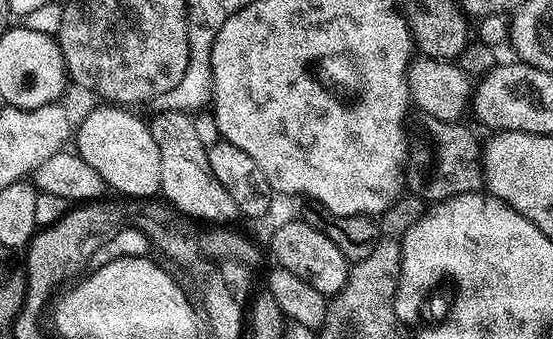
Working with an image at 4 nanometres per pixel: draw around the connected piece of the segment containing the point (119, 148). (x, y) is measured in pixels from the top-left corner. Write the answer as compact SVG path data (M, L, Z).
M101 107L105 109L93 109L81 121L81 126L76 126L75 152L86 160L102 176L106 186L110 190L118 189L118 194L126 198L153 199L161 191L161 160L159 159L159 147L151 135L148 124L136 117L136 112L125 107Z

